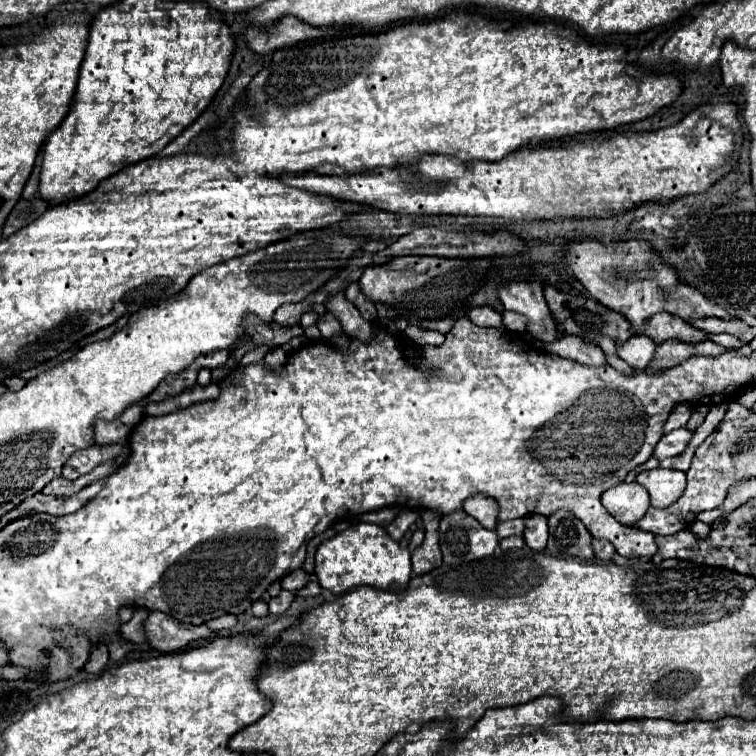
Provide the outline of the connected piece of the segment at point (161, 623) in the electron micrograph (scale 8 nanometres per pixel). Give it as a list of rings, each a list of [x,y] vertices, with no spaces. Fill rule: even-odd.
[[[158,611],[150,613],[150,617],[144,623],[144,629],[150,645],[162,653],[178,653],[190,643],[212,635],[212,629],[206,623],[202,625],[180,623],[178,619]]]

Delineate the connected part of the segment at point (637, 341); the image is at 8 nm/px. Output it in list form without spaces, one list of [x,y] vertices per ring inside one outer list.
[[[632,335],[632,339],[628,339],[622,347],[616,349],[618,349],[618,357],[622,357],[628,365],[644,371],[654,359],[656,343],[646,335]]]

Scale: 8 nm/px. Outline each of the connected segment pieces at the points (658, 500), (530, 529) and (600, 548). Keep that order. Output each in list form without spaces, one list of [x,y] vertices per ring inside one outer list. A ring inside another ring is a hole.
[[[650,469],[642,471],[636,481],[644,485],[650,493],[650,501],[654,507],[670,507],[674,501],[680,499],[686,487],[686,473],[676,469]]]
[[[526,515],[524,523],[526,523],[524,531],[526,545],[534,551],[544,551],[548,541],[548,519],[542,515]]]
[[[594,539],[594,553],[596,553],[596,559],[608,561],[608,559],[612,559],[612,555],[614,555],[616,551],[614,551],[612,543],[602,541],[602,539]]]

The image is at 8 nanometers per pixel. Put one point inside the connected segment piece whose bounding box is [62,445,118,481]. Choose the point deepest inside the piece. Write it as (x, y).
(82, 462)

